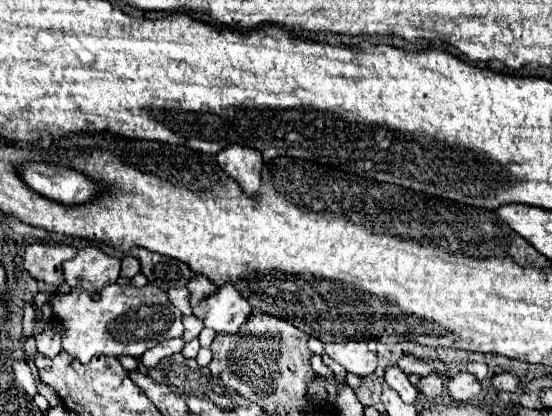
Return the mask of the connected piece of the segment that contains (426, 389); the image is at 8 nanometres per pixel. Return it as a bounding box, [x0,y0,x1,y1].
[417,373,445,397]

